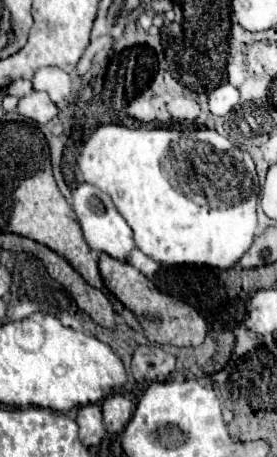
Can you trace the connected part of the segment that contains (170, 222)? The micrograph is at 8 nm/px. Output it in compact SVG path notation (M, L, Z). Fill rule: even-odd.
M101 125L87 139L87 143L85 143L85 147L79 155L79 169L83 173L85 183L91 183L91 185L99 187L103 193L107 193L111 197L117 211L123 215L127 225L133 229L135 245L145 255L155 259L157 263L163 263L163 265L187 265L187 263L191 263L191 265L209 265L209 267L217 267L217 269L229 269L243 257L243 253L251 247L251 243L255 239L255 231L257 231L257 213L255 213L255 209L257 209L257 197L259 197L259 181L257 181L253 159L247 151L241 151L229 139L221 137L217 131L211 131L211 129L177 131L177 129L171 127L129 129L129 127L123 127L123 125Z

